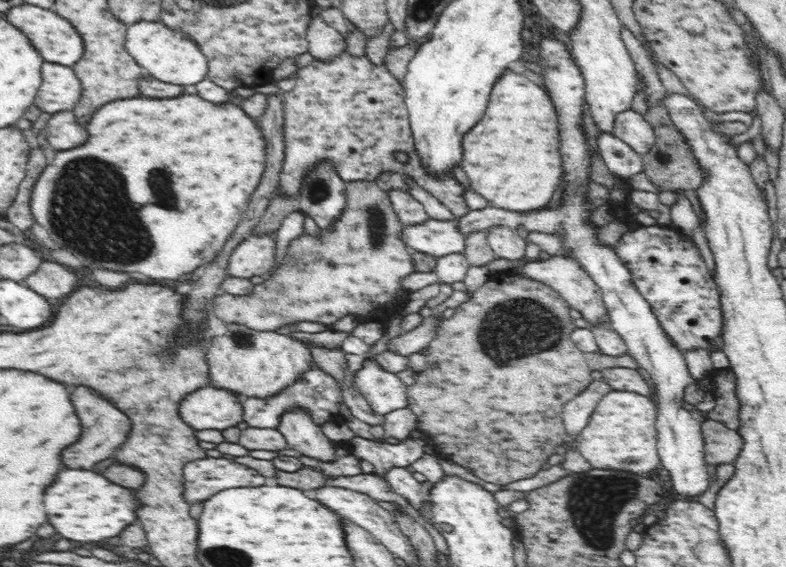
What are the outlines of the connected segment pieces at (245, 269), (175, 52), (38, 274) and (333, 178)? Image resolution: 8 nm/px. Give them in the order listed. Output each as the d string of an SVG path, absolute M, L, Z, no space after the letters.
M250 235L229 256L228 275L236 278L266 276L273 269L276 241L272 235Z
M141 20L127 27L125 51L144 70L144 75L152 76L163 83L198 84L207 78L207 58L201 49L185 33L168 28L162 21Z
M45 260L36 272L24 280L24 285L46 298L62 298L74 292L76 282L78 276L74 272L66 270L60 263Z
M320 161L303 177L296 198L298 210L311 216L321 229L329 229L346 206L347 183L330 161Z

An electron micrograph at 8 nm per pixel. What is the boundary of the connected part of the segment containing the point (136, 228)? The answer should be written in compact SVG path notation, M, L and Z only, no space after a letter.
M184 94L178 98L154 100L154 98L128 98L104 104L86 126L88 140L72 150L56 152L53 162L46 166L36 182L30 200L31 213L40 226L43 226L60 248L66 248L70 254L86 256L82 262L88 268L106 268L106 270L120 270L120 272L140 272L148 278L156 280L176 280L178 276L188 276L203 264L208 264L216 258L226 241L232 236L236 224L240 222L242 214L246 212L250 194L236 194L236 192L254 192L262 180L262 172L266 168L266 142L256 126L256 122L234 104L214 104L196 94Z

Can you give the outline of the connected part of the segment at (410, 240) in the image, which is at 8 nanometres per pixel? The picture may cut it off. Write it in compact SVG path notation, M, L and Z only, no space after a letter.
M426 220L424 224L403 226L402 241L410 250L437 258L449 254L462 254L466 248L466 235L458 229L457 220Z

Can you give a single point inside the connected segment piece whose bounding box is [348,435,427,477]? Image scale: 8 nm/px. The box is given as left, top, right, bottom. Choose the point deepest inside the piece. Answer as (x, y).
(383, 456)

